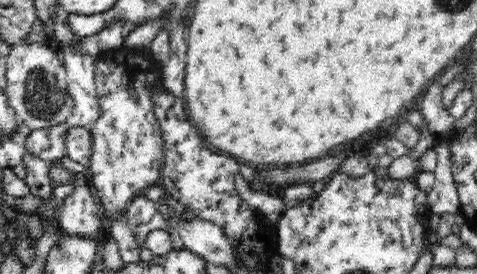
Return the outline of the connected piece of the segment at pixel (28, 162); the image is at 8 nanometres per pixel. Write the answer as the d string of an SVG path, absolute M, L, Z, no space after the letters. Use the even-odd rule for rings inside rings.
M24 150L22 165L25 167L24 181L29 184L29 190L33 196L43 199L51 199L51 193L55 185L48 175L48 162L41 156L31 154L29 150Z

